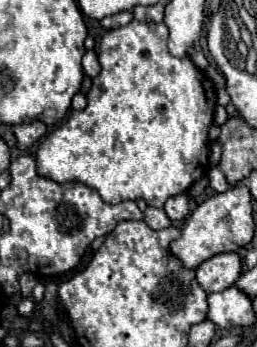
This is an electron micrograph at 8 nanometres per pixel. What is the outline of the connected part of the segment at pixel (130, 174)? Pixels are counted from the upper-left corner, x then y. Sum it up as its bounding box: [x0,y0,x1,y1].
[34,19,216,207]

